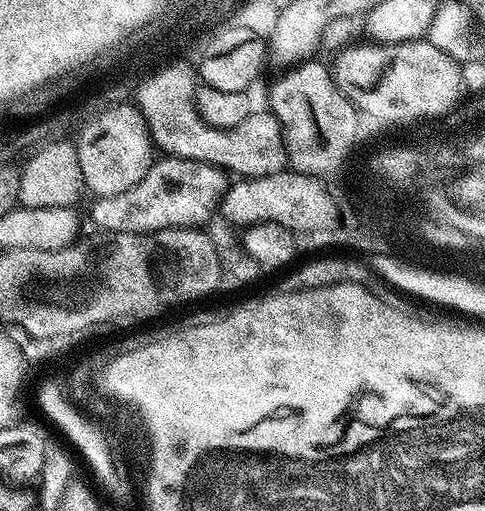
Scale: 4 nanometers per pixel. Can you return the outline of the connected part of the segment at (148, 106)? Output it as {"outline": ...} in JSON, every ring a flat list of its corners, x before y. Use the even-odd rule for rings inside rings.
{"outline":[[190,64,173,66,170,70,158,74,152,70,148,74,149,82,140,87,142,96,138,99,141,113,147,129,151,132,151,141,159,147,164,156,176,159,192,159,197,163,208,163,222,168,224,172,232,171,235,177,254,177,272,175,284,170,287,163,287,147,283,143,283,130,277,117,270,110,241,121,241,125,226,131,212,127,203,118,197,102,197,71]]}

